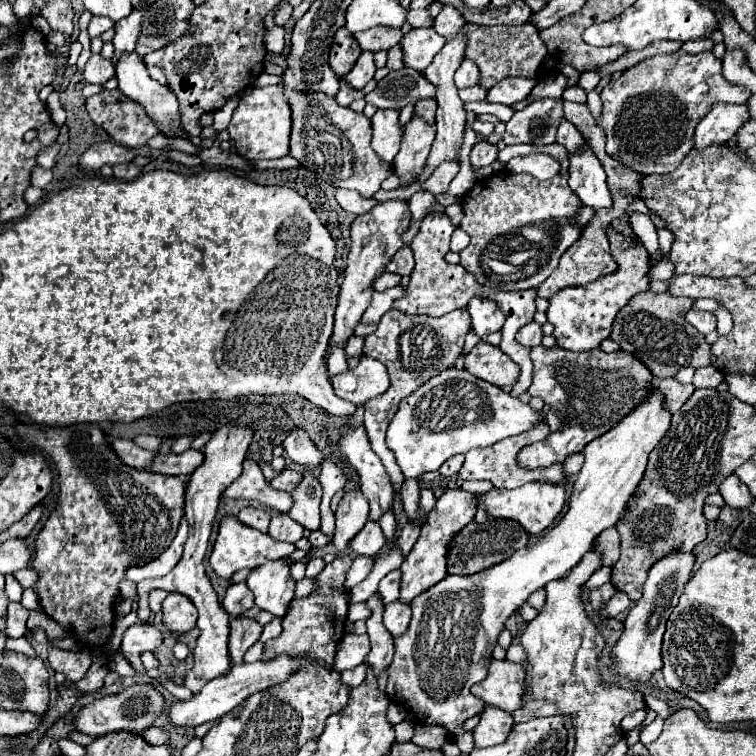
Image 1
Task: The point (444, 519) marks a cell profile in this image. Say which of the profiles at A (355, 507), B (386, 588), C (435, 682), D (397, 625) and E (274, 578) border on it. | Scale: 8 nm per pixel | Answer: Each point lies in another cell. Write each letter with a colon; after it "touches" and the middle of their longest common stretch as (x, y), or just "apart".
A: apart
B: touches (399, 583)
C: touches (428, 589)
D: touches (403, 602)
E: apart

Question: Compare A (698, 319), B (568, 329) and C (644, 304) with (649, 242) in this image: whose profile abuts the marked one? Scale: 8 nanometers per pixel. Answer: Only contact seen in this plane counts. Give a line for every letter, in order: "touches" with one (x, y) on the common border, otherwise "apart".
A: apart
B: touches (644, 246)
C: apart

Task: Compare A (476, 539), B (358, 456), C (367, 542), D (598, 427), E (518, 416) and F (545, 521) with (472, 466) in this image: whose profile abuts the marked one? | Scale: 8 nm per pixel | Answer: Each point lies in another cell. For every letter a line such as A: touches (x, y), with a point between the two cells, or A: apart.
A: apart
B: apart
C: apart
D: touches (535, 467)
E: touches (503, 439)
F: touches (527, 483)

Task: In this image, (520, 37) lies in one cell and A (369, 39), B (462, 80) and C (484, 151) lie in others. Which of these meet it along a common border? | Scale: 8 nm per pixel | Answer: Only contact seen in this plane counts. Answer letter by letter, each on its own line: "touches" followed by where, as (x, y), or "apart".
A: apart
B: touches (477, 66)
C: apart

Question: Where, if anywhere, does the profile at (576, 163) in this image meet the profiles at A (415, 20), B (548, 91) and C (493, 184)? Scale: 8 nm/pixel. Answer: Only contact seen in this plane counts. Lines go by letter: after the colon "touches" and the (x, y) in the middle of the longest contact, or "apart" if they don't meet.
A: apart
B: apart
C: touches (572, 190)

